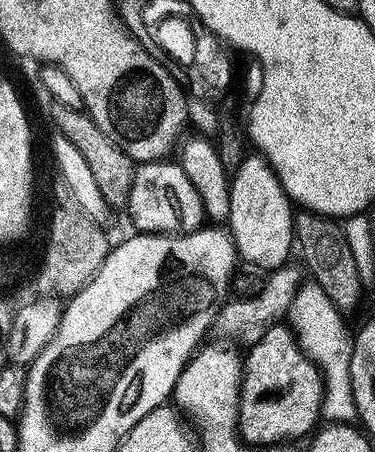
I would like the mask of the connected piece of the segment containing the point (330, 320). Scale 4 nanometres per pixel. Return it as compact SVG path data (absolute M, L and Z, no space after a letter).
M314 283L300 284L299 293L293 299L289 324L299 340L305 355L315 364L323 375L322 416L331 423L351 423L356 420L353 403L353 387L349 379L349 359L351 358L352 334L347 333L344 314L329 303L329 295Z

